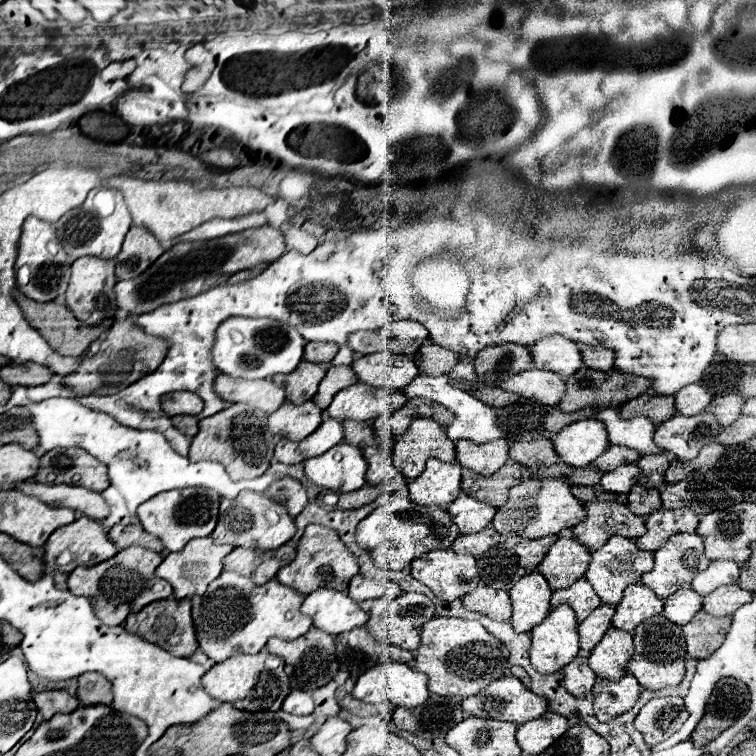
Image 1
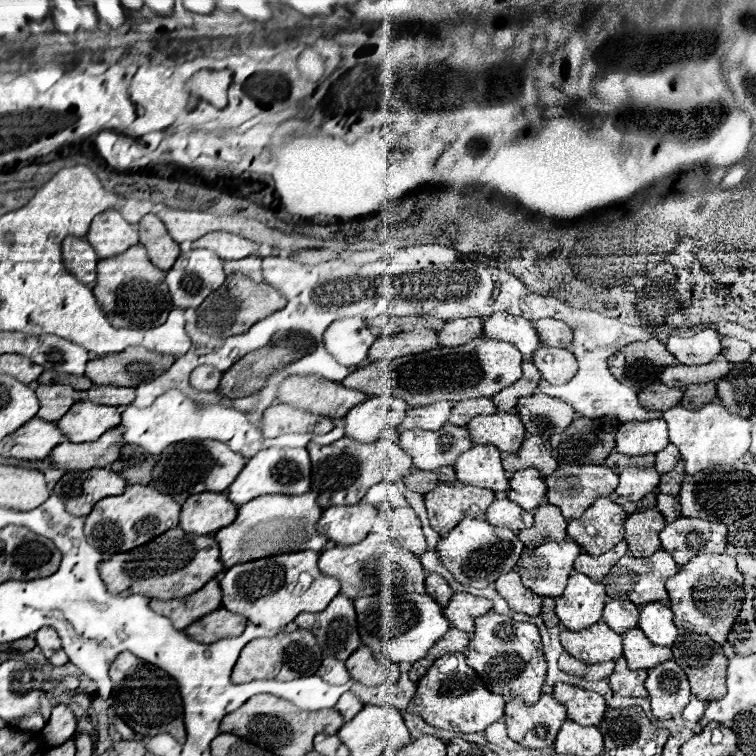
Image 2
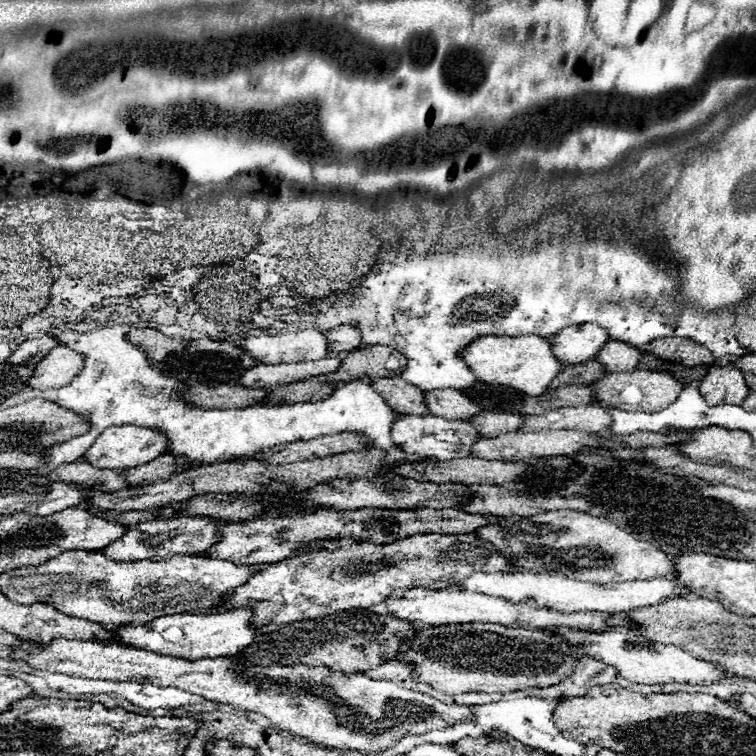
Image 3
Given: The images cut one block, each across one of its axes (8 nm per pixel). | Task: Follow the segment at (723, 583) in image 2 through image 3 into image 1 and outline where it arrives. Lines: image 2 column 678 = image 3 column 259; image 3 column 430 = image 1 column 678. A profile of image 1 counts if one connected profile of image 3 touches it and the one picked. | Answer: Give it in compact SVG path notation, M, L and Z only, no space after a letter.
M674 534L654 552L654 568L642 574L642 584L652 588L660 598L668 598L676 590L688 586L700 570L708 568L708 564L710 560L704 556L702 538L698 534Z

